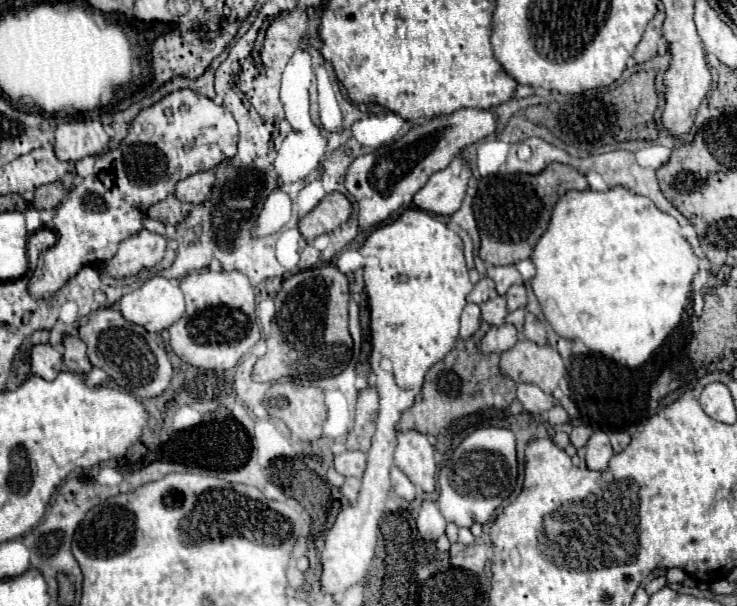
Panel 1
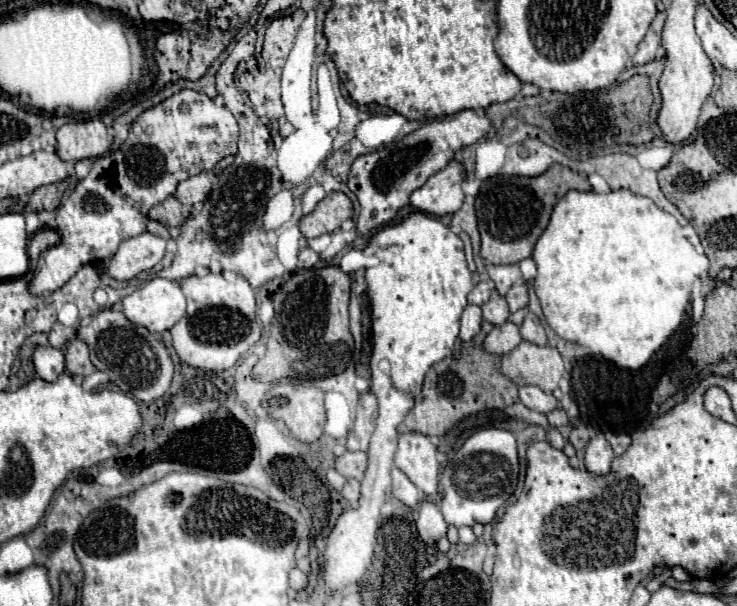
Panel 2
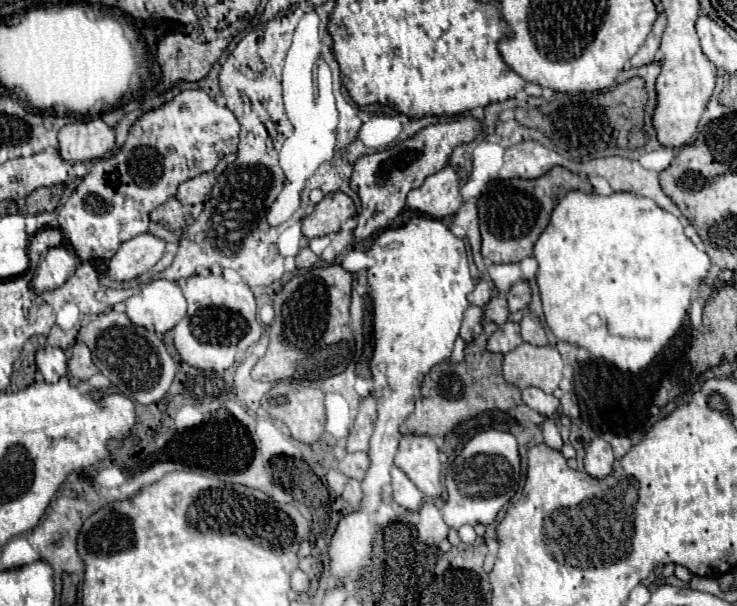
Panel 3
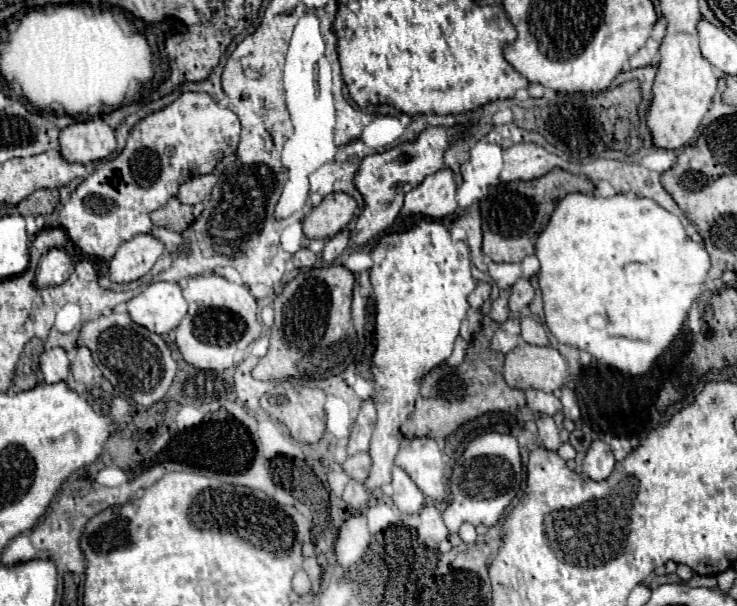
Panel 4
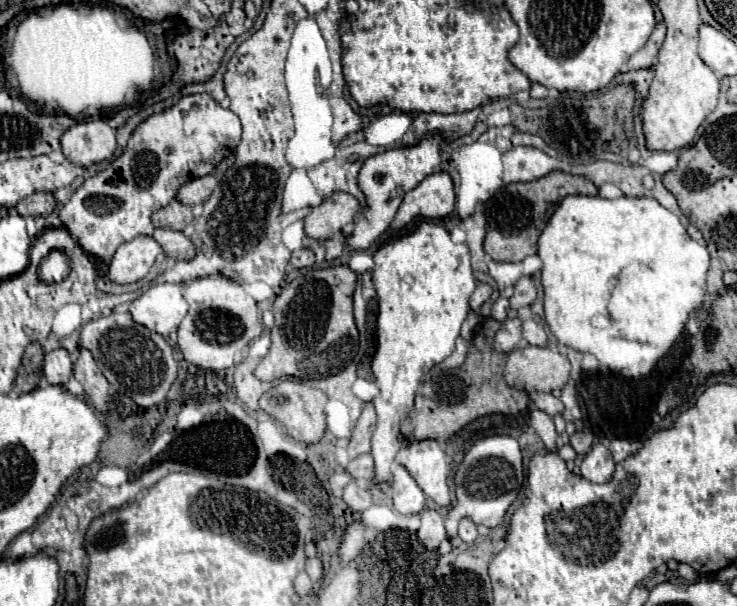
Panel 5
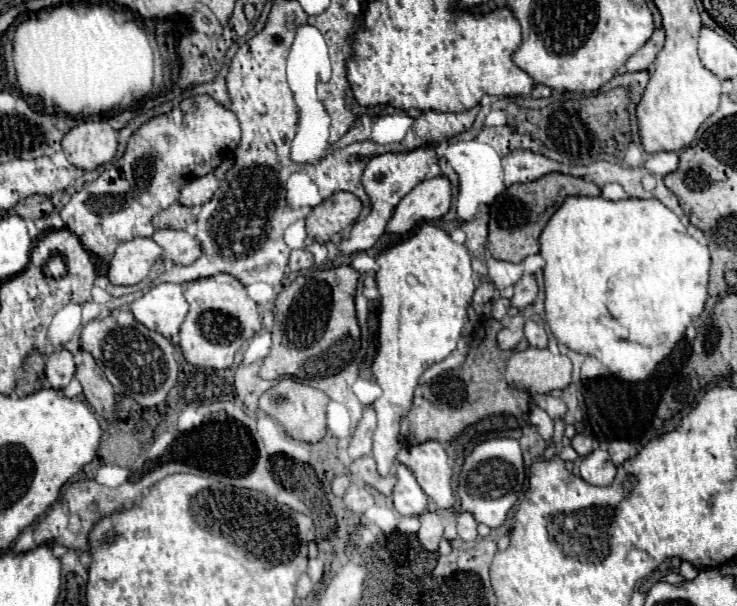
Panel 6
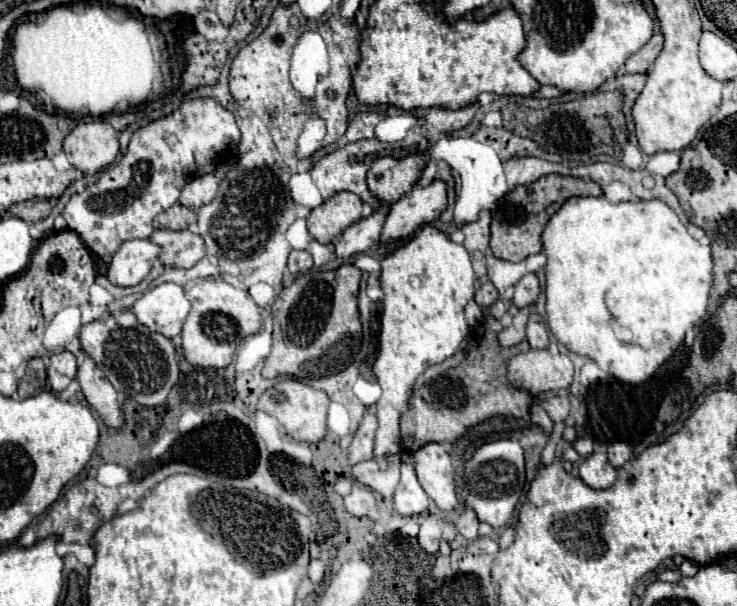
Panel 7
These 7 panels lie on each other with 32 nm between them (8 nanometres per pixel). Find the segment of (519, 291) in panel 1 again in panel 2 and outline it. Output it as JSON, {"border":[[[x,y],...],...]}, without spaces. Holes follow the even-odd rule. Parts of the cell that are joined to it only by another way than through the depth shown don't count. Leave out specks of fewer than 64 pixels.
{"border":[[[514,284],[508,290],[506,300],[508,300],[510,312],[516,312],[520,308],[526,308],[526,304],[528,304],[528,288],[526,288],[526,284]]]}

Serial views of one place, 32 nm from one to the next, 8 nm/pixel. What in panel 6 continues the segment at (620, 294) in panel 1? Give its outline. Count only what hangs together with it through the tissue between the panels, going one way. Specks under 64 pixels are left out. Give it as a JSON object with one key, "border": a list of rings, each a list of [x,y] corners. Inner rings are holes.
{"border":[[[568,196],[562,206],[554,212],[554,216],[548,220],[546,228],[542,230],[540,236],[540,256],[544,258],[544,294],[546,294],[546,322],[550,326],[550,332],[556,336],[556,340],[564,346],[568,346],[574,352],[580,354],[590,354],[594,358],[600,360],[600,364],[620,376],[622,380],[628,382],[640,382],[646,380],[654,368],[658,366],[658,362],[662,362],[672,348],[676,346],[676,342],[684,336],[688,324],[698,318],[704,310],[708,292],[708,270],[710,270],[711,259],[708,247],[708,241],[704,236],[704,240],[694,240],[692,234],[688,232],[688,224],[682,222],[682,218],[678,218],[672,210],[668,210],[664,204],[660,204],[656,198],[648,198],[648,200],[640,200],[640,198],[624,198],[624,200],[606,200],[602,196]]]}

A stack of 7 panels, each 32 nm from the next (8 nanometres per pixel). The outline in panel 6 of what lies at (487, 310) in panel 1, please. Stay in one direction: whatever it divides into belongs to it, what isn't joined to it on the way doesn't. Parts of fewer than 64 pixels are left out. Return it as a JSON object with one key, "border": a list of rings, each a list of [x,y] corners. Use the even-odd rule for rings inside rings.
{"border":[[[498,298],[498,300],[492,304],[492,318],[502,320],[502,318],[506,316],[508,308],[510,308],[510,302],[508,302],[506,298]]]}

